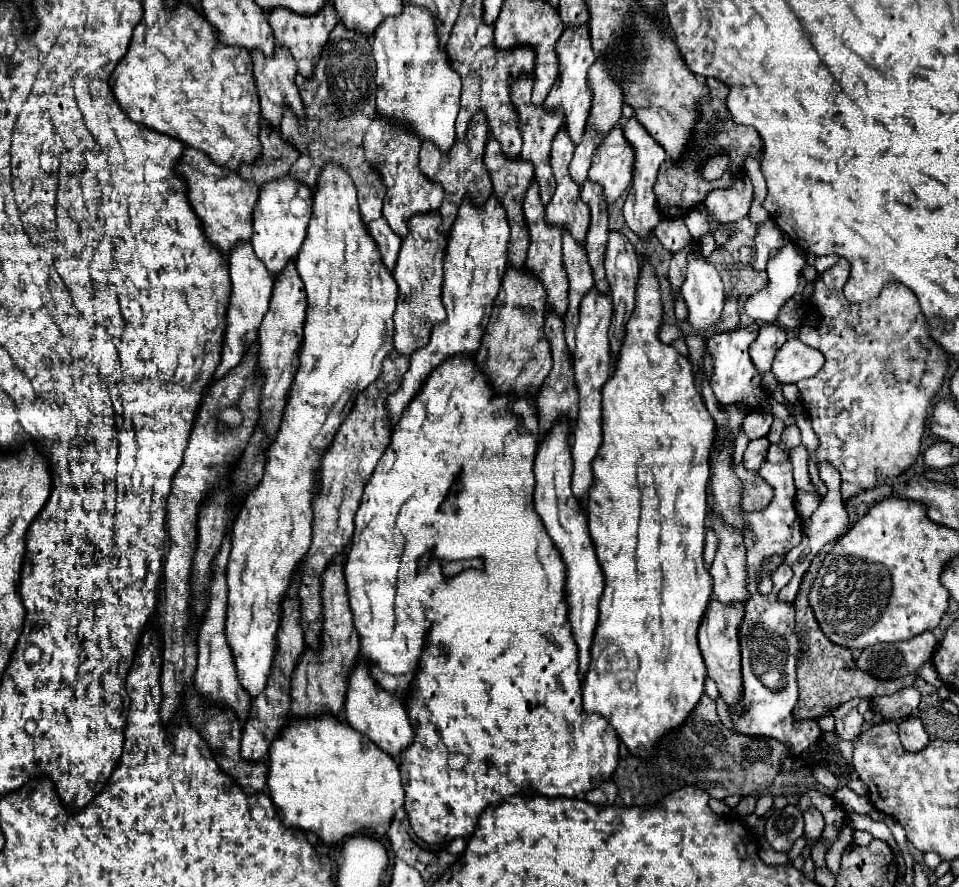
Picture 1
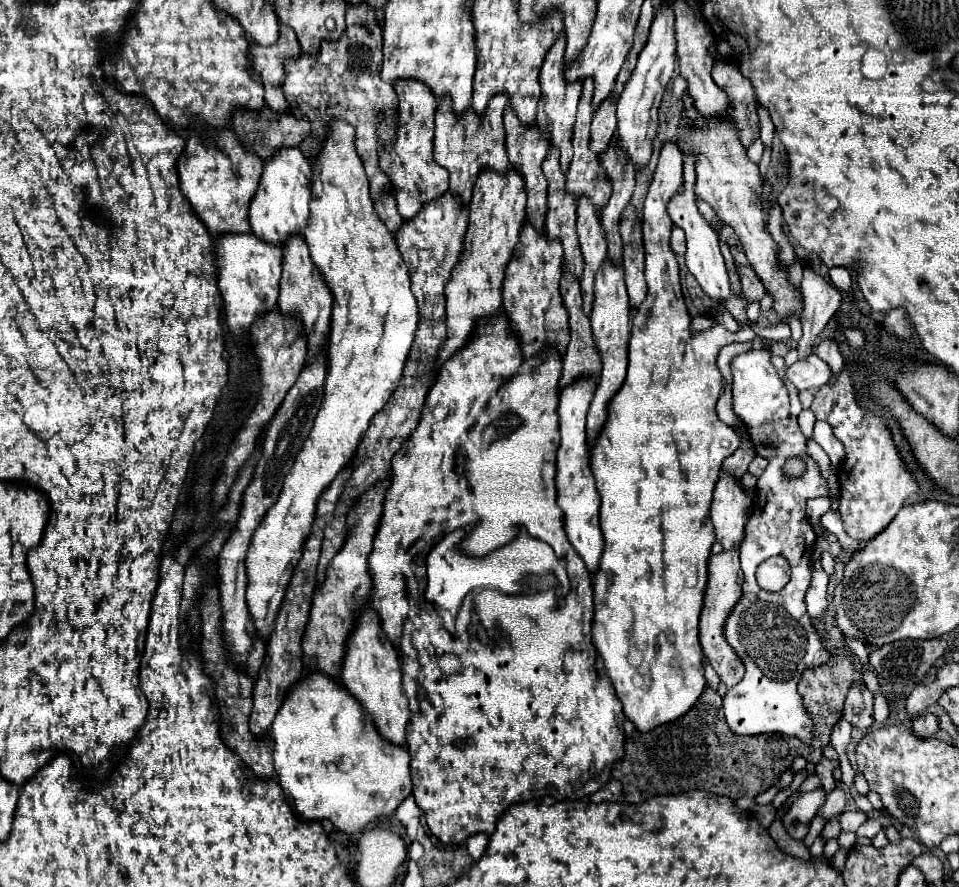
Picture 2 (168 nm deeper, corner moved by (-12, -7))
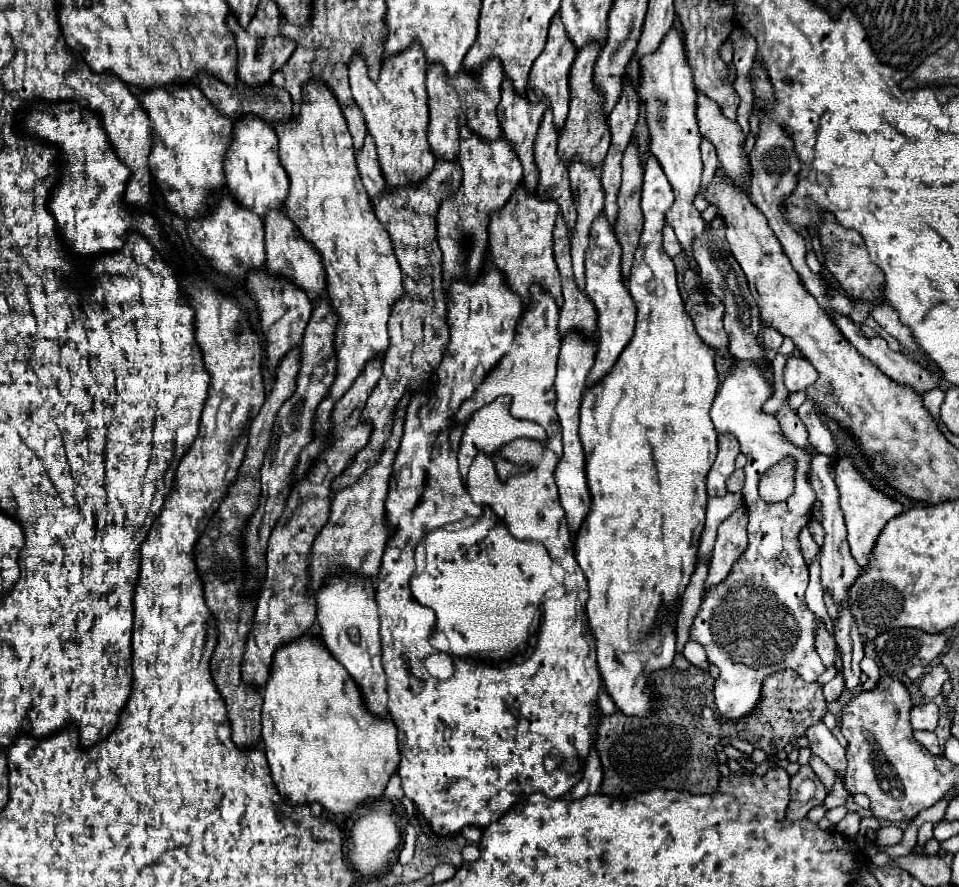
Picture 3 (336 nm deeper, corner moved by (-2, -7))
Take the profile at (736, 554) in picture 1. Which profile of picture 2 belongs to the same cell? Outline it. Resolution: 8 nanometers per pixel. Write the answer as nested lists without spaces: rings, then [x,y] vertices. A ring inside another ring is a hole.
[[[721,473],[713,503],[711,503],[711,523],[715,527],[715,537],[725,551],[739,547],[745,539],[745,525],[751,515],[751,499],[737,487],[731,475]]]

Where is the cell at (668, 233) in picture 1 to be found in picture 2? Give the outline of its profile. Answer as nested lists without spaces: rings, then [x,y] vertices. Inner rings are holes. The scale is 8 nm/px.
[[[673,227],[673,233],[671,233],[671,249],[677,255],[685,255],[685,233],[679,227]]]

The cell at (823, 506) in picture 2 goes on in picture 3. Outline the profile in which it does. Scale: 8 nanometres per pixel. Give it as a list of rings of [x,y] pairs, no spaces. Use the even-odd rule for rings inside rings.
[[[807,527],[801,531],[801,535],[799,535],[799,541],[801,541],[801,549],[803,549],[803,557],[805,557],[805,563],[807,563],[807,565],[811,565],[811,563],[815,561],[817,553],[819,553],[819,545],[813,541],[811,533],[807,531]]]

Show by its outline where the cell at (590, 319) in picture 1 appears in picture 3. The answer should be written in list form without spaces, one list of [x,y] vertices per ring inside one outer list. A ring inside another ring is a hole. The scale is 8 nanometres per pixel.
[[[601,211],[597,219],[591,225],[589,235],[589,247],[585,251],[585,279],[587,287],[585,293],[597,307],[597,333],[599,333],[599,349],[595,355],[595,365],[591,367],[587,375],[587,385],[601,379],[601,375],[607,375],[607,371],[613,367],[617,357],[621,355],[623,347],[631,341],[635,331],[635,303],[629,295],[629,289],[625,285],[625,279],[621,275],[621,245],[615,239],[613,227],[609,225],[605,213]]]

